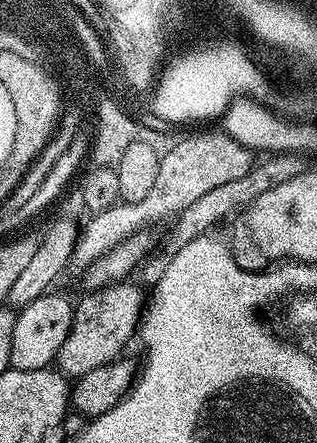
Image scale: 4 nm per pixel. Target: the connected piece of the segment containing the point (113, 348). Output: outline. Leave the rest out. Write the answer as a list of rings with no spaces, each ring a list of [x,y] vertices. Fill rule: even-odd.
[[[131,280],[112,282],[110,286],[95,288],[87,293],[91,294],[74,303],[75,315],[69,336],[65,336],[65,344],[61,344],[57,359],[58,369],[71,380],[85,376],[85,372],[93,372],[93,368],[101,368],[101,364],[109,364],[120,357],[131,338],[133,342],[136,337],[145,309],[144,287]]]

